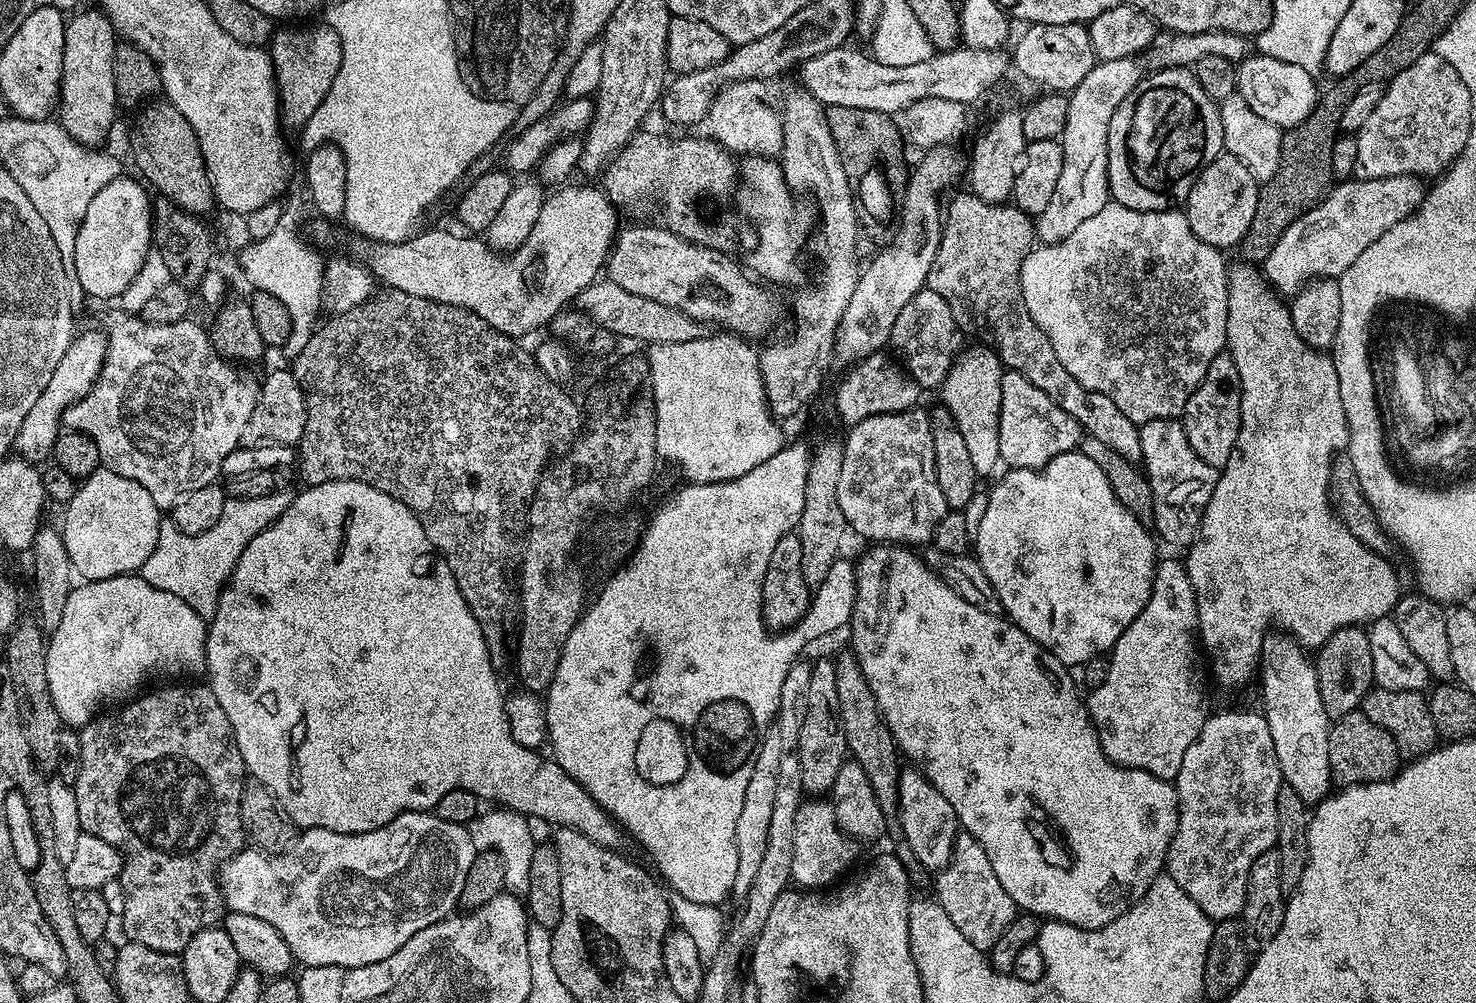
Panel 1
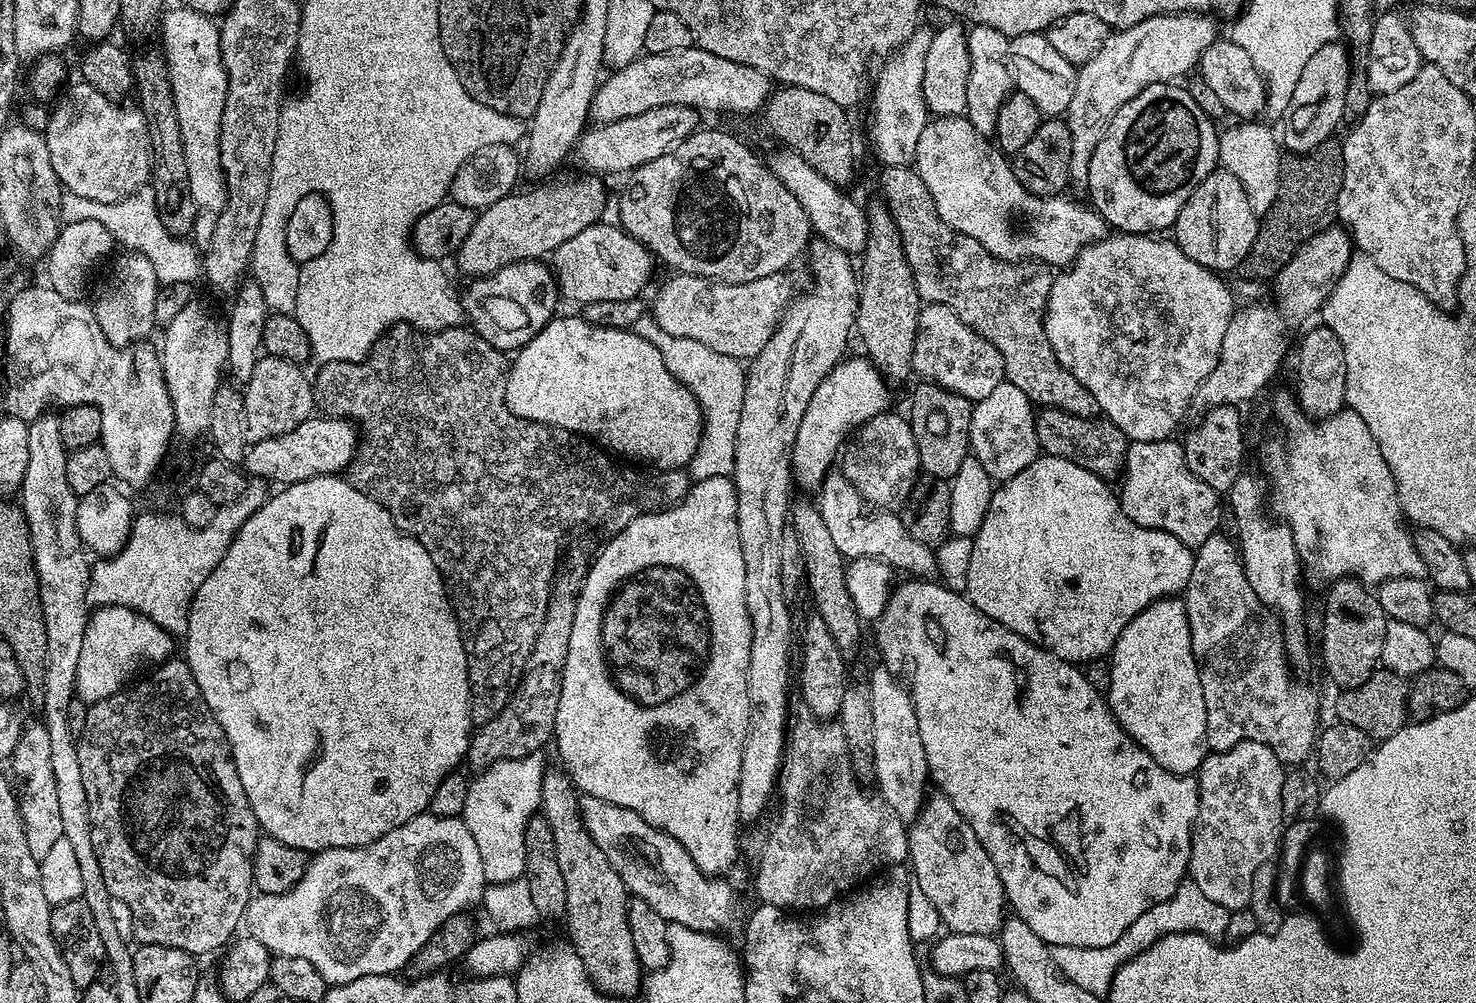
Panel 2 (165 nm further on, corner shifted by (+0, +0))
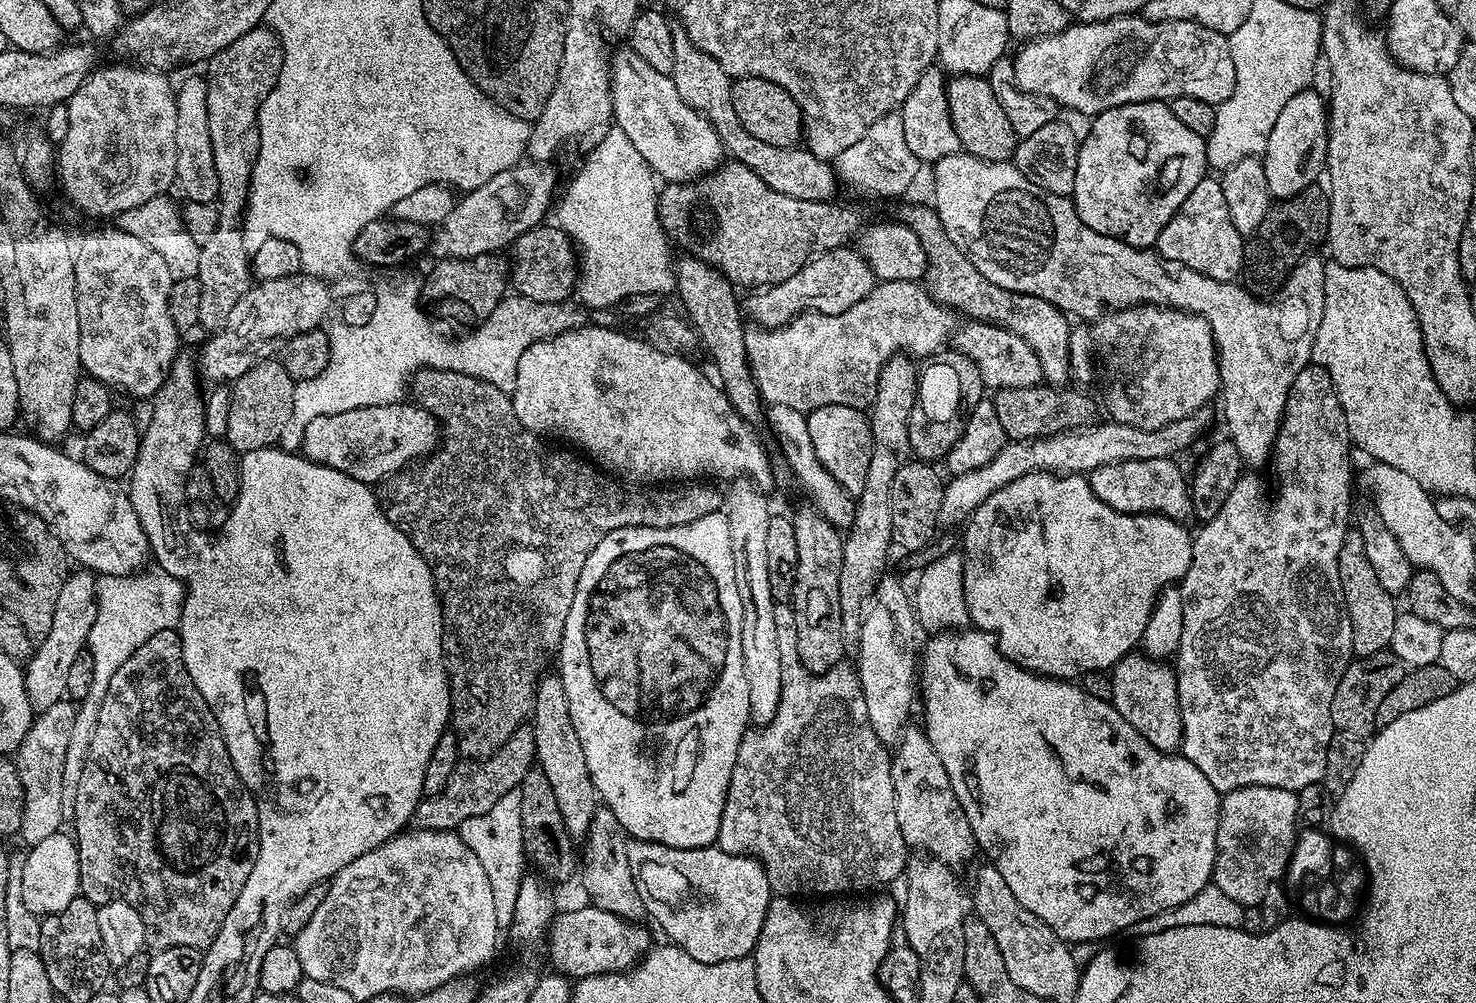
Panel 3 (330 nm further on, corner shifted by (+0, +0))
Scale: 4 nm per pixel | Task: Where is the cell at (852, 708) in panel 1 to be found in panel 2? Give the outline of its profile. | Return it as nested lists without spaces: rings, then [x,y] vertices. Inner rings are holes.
[[[793,499],[790,504],[790,526],[798,534],[799,546],[804,559],[806,586],[814,598],[815,613],[829,627],[830,634],[845,656],[855,652],[862,634],[863,623],[855,610],[846,584],[846,559],[839,552],[826,527],[822,514],[815,503]]]

